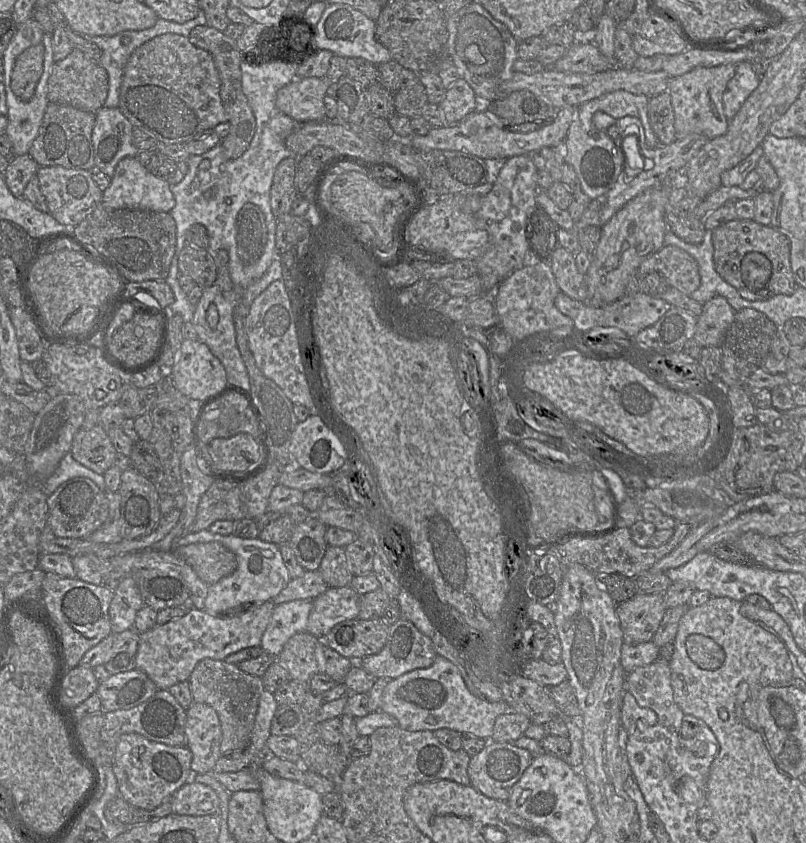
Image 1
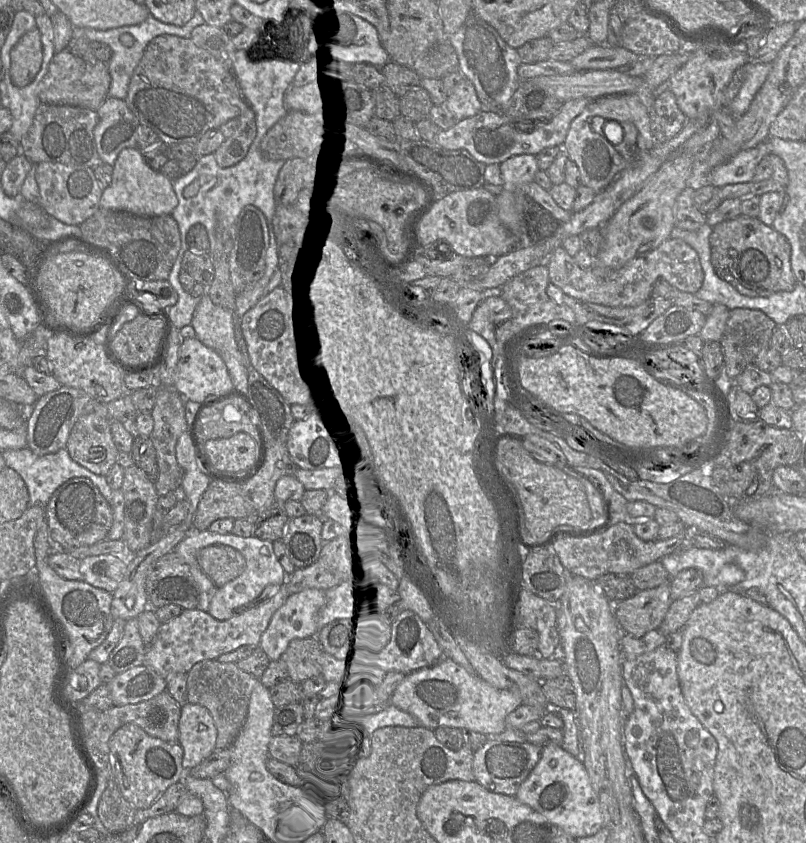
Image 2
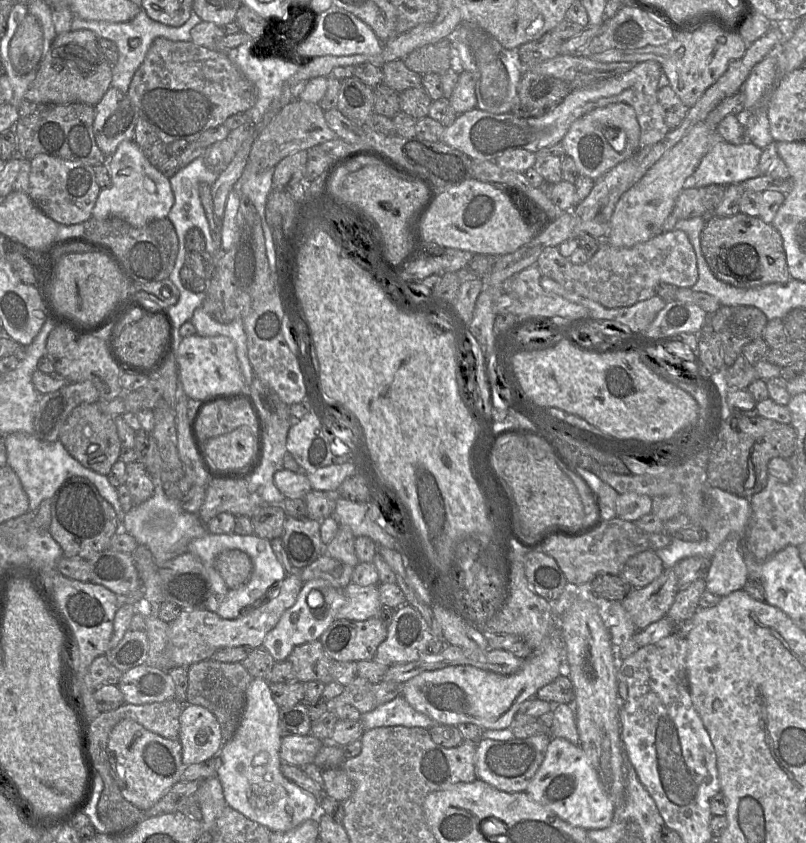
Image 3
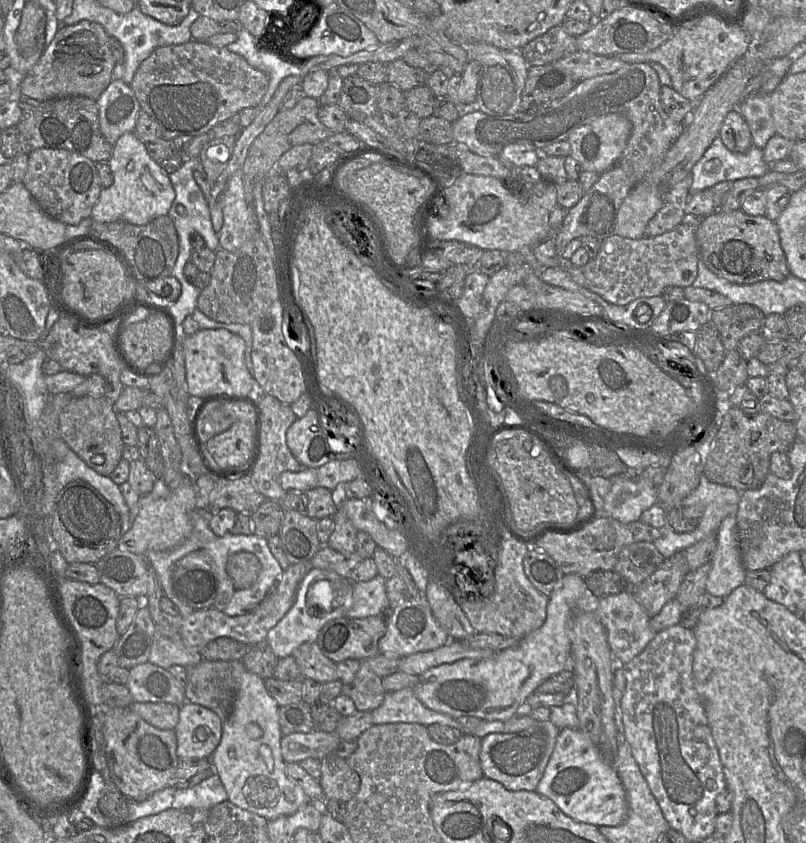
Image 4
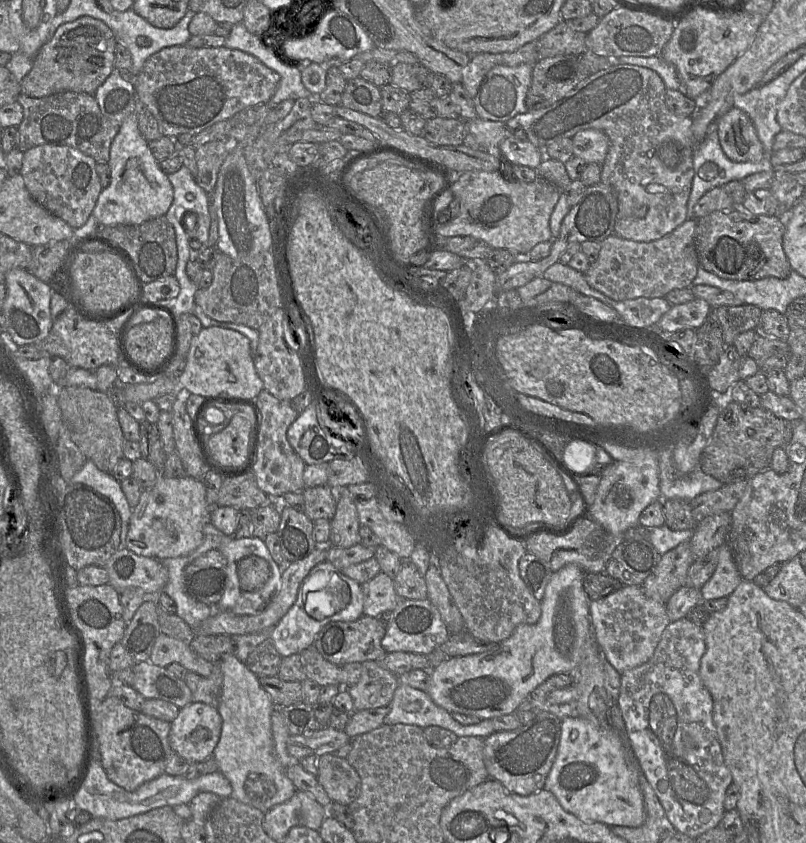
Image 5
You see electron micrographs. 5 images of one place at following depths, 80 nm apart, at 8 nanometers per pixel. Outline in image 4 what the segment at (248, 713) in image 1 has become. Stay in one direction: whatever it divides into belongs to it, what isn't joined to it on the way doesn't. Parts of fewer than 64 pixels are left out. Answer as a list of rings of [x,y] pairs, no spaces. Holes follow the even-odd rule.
[[[208,661],[185,667],[186,701],[215,712],[224,722],[233,710],[241,676],[246,671],[242,661]]]

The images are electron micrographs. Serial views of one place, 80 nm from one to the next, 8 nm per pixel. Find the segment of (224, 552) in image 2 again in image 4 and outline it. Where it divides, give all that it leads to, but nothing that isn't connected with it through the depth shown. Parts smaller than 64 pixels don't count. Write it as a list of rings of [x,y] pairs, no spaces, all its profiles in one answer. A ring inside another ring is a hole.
[[[240,551],[229,556],[226,572],[232,580],[235,590],[252,587],[262,571],[260,560],[252,553]]]

